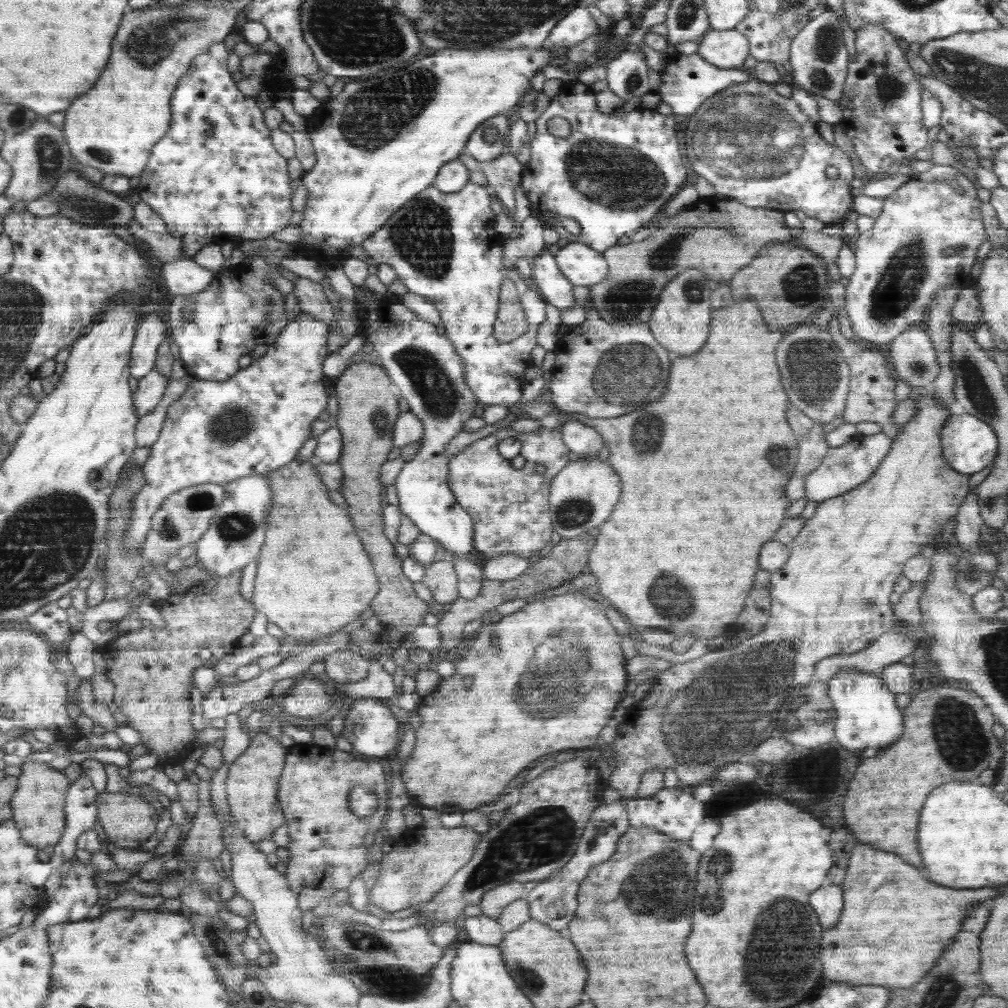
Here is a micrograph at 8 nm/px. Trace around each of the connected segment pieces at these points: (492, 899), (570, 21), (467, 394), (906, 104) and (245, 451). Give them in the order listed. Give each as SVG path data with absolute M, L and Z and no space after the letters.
M521 882L498 885L483 894L483 898L479 902L481 913L490 918L497 918L508 904L524 898L527 893L528 891Z
M576 8L570 11L548 35L550 44L571 47L580 44L599 30L588 8Z
M363 286L361 296L355 294L356 302L359 305L359 319L366 324L365 340L373 346L382 360L382 368L388 372L394 386L400 388L404 400L408 403L409 411L418 417L423 426L421 445L414 455L414 458L405 461L399 476L396 478L395 486L399 507L412 522L421 530L437 540L452 557L468 557L472 552L472 539L474 539L474 519L458 500L454 500L455 493L448 484L448 471L450 455L446 453L449 442L459 432L462 426L473 418L475 409L481 406L477 396L469 390L465 380L465 360L460 356L441 326L430 323L413 316L411 310L403 304L398 304L398 297L386 293L384 295L372 293Z
M874 23L863 24L855 30L856 59L848 65L844 81L843 96L838 101L842 109L842 124L848 128L854 143L854 157L859 159L870 173L884 174L894 162L903 164L916 159L916 154L926 146L928 128L922 124L921 100L923 88L917 81L916 73L906 60L898 41L887 28Z
M304 316L294 318L266 353L252 360L248 367L240 368L234 378L216 381L195 377L185 395L171 404L163 433L142 468L150 482L135 501L133 520L125 538L129 551L142 554L148 533L153 529L154 515L176 492L205 483L227 486L245 477L280 469L297 458L302 444L312 434L312 422L326 410L328 396L323 362L328 354L326 338L330 332L330 326L324 321Z

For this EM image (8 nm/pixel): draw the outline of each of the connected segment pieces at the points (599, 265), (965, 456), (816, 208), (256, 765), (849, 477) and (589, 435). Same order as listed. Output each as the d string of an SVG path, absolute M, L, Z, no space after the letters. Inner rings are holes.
M562 243L556 253L560 272L576 286L591 287L607 279L610 266L596 249L584 243Z
M953 413L944 423L940 434L944 460L952 467L952 470L960 474L972 475L984 470L994 460L996 450L999 450L999 440L996 440L996 434L991 425L970 414Z
M750 80L750 82L744 82L744 84L736 84L736 86L729 86L723 91L713 94L710 98L707 98L697 109L692 116L688 115L688 120L686 120L686 126L684 126L684 156L688 156L688 160L692 160L692 164L696 164L696 174L698 176L704 176L716 192L724 194L724 196L732 196L736 200L740 200L742 204L748 204L750 208L766 208L781 212L791 212L791 211L802 211L806 214L808 218L815 218L820 220L825 225L844 223L846 221L846 216L849 212L854 212L852 209L852 194L850 194L850 182L854 180L854 170L852 170L852 162L850 158L838 148L838 146L832 146L828 144L824 138L818 132L816 132L816 127L814 123L810 120L807 115L804 115L800 110L800 107L796 105L794 99L786 98L774 90L774 85L771 83L766 83L761 80ZM828 166L836 166L834 170L836 173L836 178L830 180L826 176L826 168ZM772 172L786 172L778 178L764 178L764 176L772 176Z
M256 730L248 749L236 759L227 778L227 798L236 826L242 830L245 837L254 845L265 838L270 839L278 826L285 824L285 817L277 800L279 780L283 771L288 750L276 737L271 737L266 731Z
M881 430L871 436L856 436L850 442L832 447L822 464L807 478L805 497L810 502L823 502L843 495L867 483L878 472L879 464L890 454L894 440Z
M578 419L563 420L560 428L564 444L581 457L597 457L605 448L600 433Z

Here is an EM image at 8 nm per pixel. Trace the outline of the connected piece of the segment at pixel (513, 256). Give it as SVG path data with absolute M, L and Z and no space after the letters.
M536 216L526 218L520 228L520 236L508 239L508 243L504 244L504 258L512 262L525 258L532 263L536 255L548 247L543 240L543 230L543 224L538 222Z

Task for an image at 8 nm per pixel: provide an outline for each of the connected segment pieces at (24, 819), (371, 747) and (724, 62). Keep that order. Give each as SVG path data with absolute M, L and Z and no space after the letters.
M25 760L20 786L13 798L14 821L20 828L22 837L38 849L56 846L68 832L67 802L73 782L64 770L57 770L42 764Z
M356 699L346 714L340 735L352 743L359 754L384 756L396 748L400 742L400 722L388 710L382 700Z
M735 28L724 31L712 29L698 43L698 54L706 62L723 69L742 66L748 58L748 48L751 48L748 37Z

